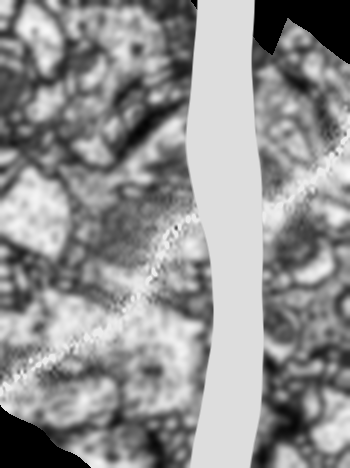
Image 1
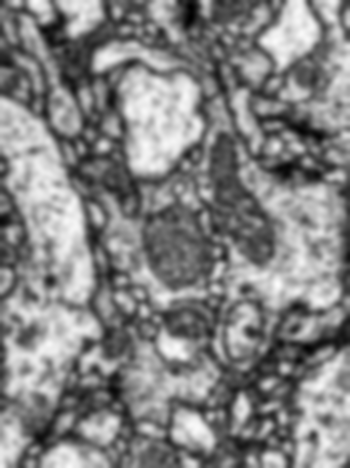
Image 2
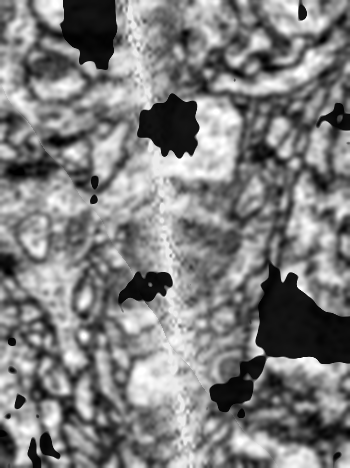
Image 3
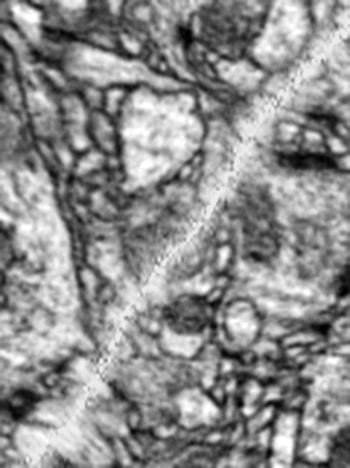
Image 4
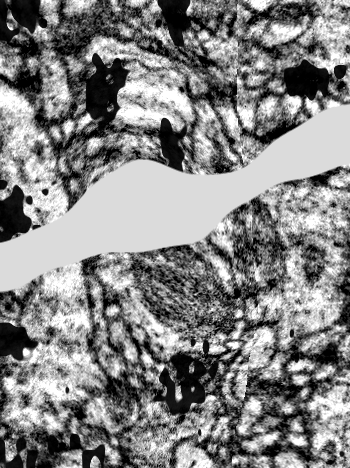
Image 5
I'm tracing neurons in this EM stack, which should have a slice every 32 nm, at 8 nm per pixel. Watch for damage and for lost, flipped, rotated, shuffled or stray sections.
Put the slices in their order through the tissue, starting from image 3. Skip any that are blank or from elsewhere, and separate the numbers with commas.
3, 1, 4, 5, 2

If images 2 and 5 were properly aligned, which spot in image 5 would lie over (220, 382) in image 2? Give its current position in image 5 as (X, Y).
(224, 418)

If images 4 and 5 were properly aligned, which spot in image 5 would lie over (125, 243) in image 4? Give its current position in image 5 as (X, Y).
(134, 257)

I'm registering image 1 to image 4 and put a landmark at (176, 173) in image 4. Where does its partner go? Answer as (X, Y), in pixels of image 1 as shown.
(72, 224)

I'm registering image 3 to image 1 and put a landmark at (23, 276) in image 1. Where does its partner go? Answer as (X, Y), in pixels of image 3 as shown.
(265, 160)

